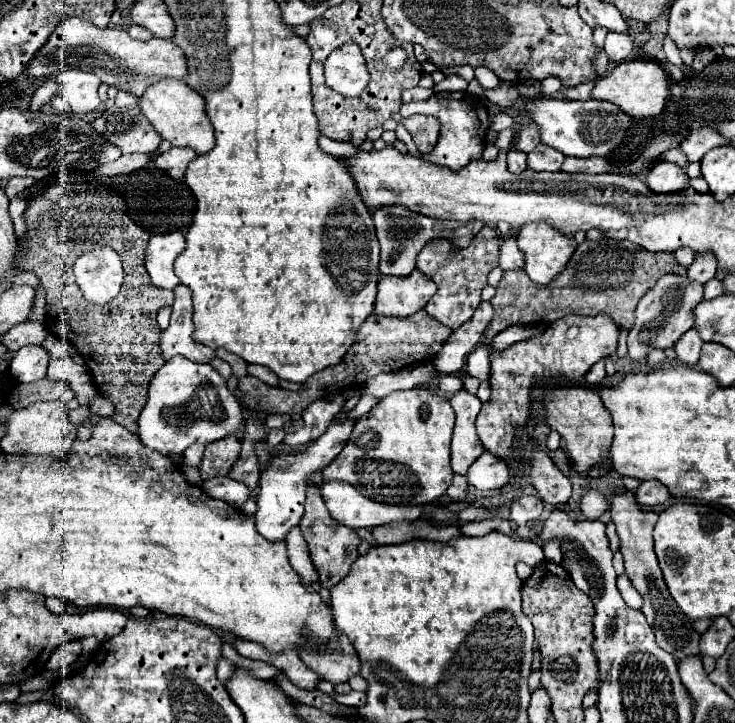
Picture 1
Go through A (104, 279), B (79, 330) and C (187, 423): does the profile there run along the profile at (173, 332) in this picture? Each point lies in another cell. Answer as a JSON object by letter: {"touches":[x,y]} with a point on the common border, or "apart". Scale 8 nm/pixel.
{"A":"apart","B":{"touches":[160,347]},"C":{"touches":[187,358]}}

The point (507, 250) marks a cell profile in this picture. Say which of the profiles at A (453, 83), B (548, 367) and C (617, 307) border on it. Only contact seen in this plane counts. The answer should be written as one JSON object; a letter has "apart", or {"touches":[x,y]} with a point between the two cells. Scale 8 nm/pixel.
{"A":"apart","B":"apart","C":{"touches":[513,269]}}

